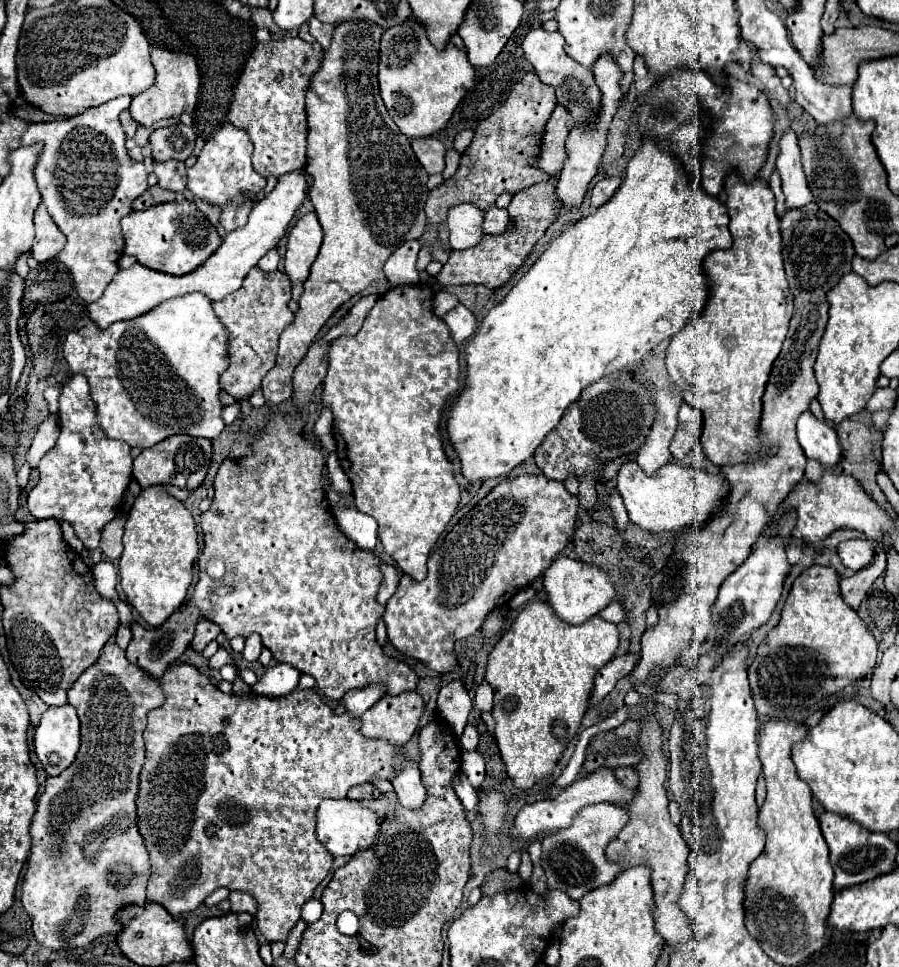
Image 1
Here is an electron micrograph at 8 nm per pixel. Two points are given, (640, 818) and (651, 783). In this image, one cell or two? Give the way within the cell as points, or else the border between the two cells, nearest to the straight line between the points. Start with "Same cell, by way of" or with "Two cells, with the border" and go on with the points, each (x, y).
Same cell, by way of (652, 810)

